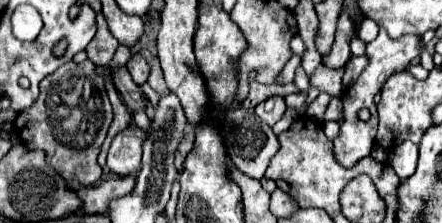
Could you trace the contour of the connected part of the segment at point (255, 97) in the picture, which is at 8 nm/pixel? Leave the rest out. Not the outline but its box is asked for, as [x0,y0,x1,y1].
[241,72,300,109]

